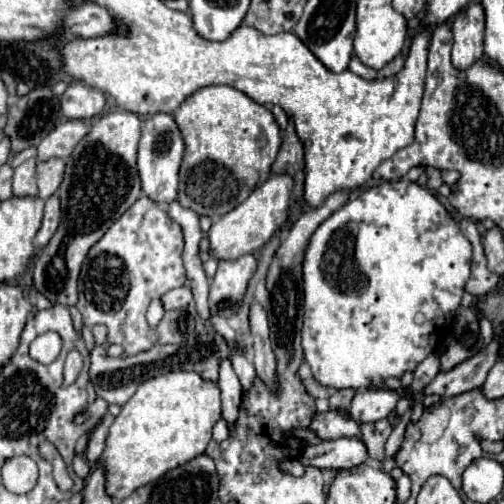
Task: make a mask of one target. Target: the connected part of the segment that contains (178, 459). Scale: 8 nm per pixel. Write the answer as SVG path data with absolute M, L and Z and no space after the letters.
M169 372L145 380L109 426L105 450L97 460L105 470L105 492L115 500L123 500L133 490L201 456L211 440L211 428L219 418L219 390L213 382L199 378L199 374Z

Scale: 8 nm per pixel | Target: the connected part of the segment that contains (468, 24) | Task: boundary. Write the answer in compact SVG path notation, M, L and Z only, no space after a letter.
M479 2L463 8L453 24L453 52L451 60L457 70L467 70L473 62L483 58L483 32L485 32L485 14Z

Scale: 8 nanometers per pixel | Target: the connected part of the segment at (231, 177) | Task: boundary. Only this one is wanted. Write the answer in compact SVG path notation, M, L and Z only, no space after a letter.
M205 86L193 92L173 114L183 142L185 154L179 170L179 204L199 216L219 218L237 208L261 182L263 170L271 168L281 146L281 130L269 108L253 102L247 94L231 86Z

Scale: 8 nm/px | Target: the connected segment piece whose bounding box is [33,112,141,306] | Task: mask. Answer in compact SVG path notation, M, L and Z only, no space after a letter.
M111 112L101 116L91 132L75 146L67 160L65 178L57 190L61 198L61 224L51 242L35 262L33 286L53 304L77 304L77 278L89 248L105 230L139 198L141 182L137 174L137 142L141 120L133 112Z

